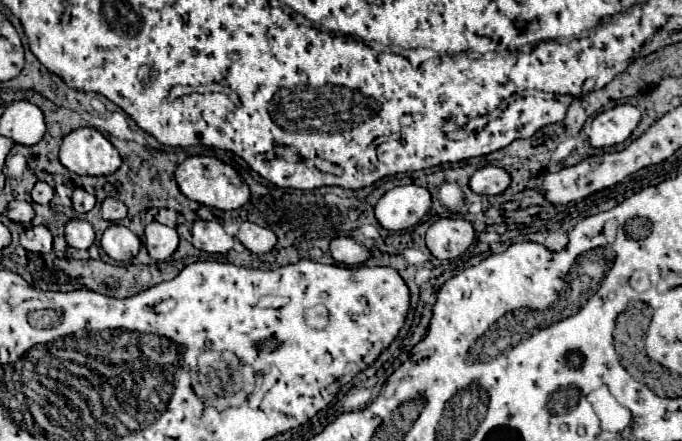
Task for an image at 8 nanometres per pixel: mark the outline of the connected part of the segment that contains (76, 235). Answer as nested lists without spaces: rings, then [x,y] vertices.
[[[78,218],[68,220],[66,222],[66,242],[72,248],[82,248],[82,250],[90,248],[94,242],[92,226],[86,220],[78,220]]]

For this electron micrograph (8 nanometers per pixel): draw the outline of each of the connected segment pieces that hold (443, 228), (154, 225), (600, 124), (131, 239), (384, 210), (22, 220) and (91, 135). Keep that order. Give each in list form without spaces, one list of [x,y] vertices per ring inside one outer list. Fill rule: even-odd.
[[[440,218],[426,232],[426,246],[438,260],[460,256],[468,250],[472,240],[472,224],[462,218]]]
[[[150,222],[146,226],[146,248],[148,248],[148,254],[154,260],[164,262],[178,248],[178,234],[176,234],[176,230],[168,228],[168,226],[160,224],[160,222]]]
[[[620,104],[620,106],[608,108],[592,120],[588,128],[590,144],[596,148],[620,144],[632,134],[638,122],[640,122],[640,112],[632,104]]]
[[[110,224],[100,244],[102,250],[118,262],[130,262],[140,250],[140,238],[122,224]]]
[[[398,186],[388,190],[376,204],[376,218],[386,230],[416,226],[432,204],[430,192],[422,186]]]
[[[14,200],[14,202],[8,204],[8,218],[10,218],[12,222],[30,226],[30,222],[32,222],[32,218],[34,218],[34,210],[32,210],[32,206],[30,206],[28,202],[18,202],[18,200]]]
[[[78,128],[64,136],[60,146],[60,162],[76,174],[106,176],[120,168],[122,158],[100,130]]]

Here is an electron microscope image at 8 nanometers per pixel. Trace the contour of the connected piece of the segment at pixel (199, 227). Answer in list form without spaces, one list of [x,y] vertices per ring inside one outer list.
[[[198,220],[192,226],[192,246],[210,254],[226,254],[232,250],[232,236],[218,222]]]

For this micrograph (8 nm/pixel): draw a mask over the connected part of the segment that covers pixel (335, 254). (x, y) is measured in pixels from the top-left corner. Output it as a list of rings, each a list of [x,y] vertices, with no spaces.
[[[334,238],[330,242],[330,254],[336,262],[348,266],[358,266],[364,264],[368,258],[372,258],[370,250],[366,246],[356,244],[352,238]]]

